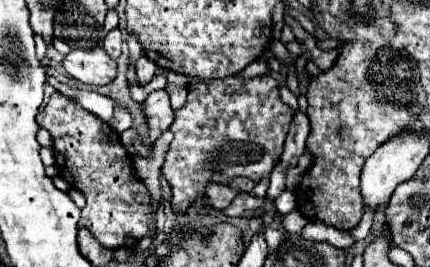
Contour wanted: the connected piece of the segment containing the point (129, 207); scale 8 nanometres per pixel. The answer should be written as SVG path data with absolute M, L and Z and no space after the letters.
M58 91L50 97L48 105L36 119L38 125L48 129L52 135L58 175L86 197L86 207L82 209L78 225L86 227L104 247L110 249L124 247L126 235L134 241L150 235L150 223L154 221L152 197L144 179L136 173L132 159L122 147L118 131Z

